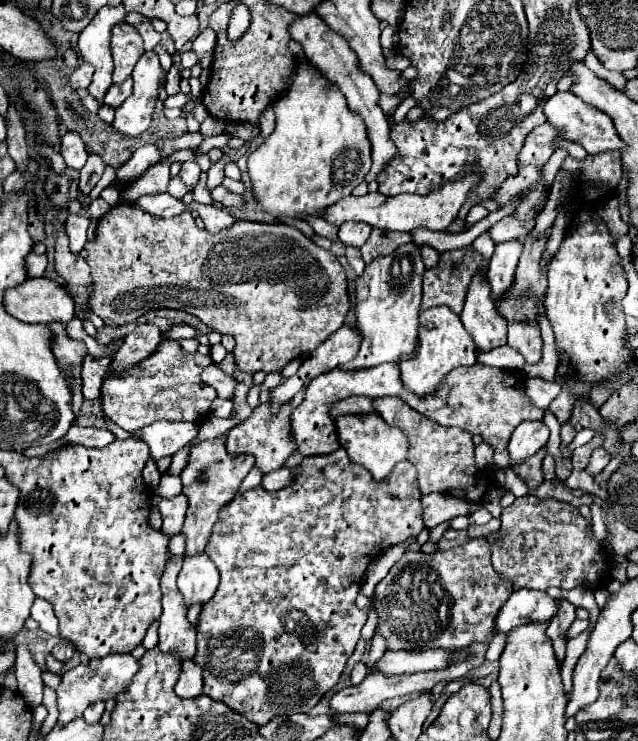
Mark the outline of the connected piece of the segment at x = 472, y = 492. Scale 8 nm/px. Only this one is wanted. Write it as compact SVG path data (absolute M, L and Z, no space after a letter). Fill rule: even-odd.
M378 397L378 399L372 399L372 403L374 403L374 411L388 425L398 427L408 437L408 443L410 443L408 461L418 469L418 489L422 491L422 495L436 491L436 493L452 495L456 499L464 499L470 503L480 503L484 493L496 485L492 469L480 471L476 467L472 433L464 429L456 429L456 427L438 425L432 419L414 411L400 397Z

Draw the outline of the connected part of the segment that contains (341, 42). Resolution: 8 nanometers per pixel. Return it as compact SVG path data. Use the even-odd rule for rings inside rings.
M306 13L306 15L300 15L292 25L290 25L290 37L294 41L298 41L306 53L306 57L318 67L322 69L330 79L334 79L338 83L338 87L342 89L342 93L346 95L348 99L348 105L350 109L358 111L364 121L366 121L366 127L368 127L368 135L370 135L370 143L372 143L372 169L370 173L366 175L365 181L374 181L378 171L382 171L382 167L394 157L396 153L396 147L394 143L390 141L390 121L386 119L386 115L382 115L382 109L378 105L378 89L376 85L372 83L370 75L358 71L358 59L354 55L354 51L350 51L346 39L342 39L336 31L332 31L316 13Z

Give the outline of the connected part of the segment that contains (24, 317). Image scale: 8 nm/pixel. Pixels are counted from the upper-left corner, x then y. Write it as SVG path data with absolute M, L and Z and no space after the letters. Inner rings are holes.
M48 277L28 279L4 295L6 311L24 323L68 323L74 319L74 301L68 291Z

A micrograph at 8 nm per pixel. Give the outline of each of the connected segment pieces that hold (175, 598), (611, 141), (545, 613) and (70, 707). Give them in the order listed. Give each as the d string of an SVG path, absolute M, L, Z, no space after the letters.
M172 557L172 561L168 563L164 575L162 575L162 607L164 607L164 613L160 617L160 651L162 653L176 653L180 659L192 659L194 653L196 653L196 625L192 625L186 617L188 613L188 607L176 587L176 575L182 567L182 557Z
M572 91L556 93L556 95L548 97L544 103L544 115L546 115L548 123L552 127L556 127L556 131L562 135L562 139L582 145L588 155L596 155L596 153L604 153L604 151L612 151L612 149L622 147L622 139L618 137L618 133L612 125L612 119L606 117L606 113L598 111L596 107L590 107L588 103L584 103Z
M518 589L510 595L504 607L500 607L494 623L498 631L506 633L524 623L550 621L556 611L558 611L556 599L552 599L546 591Z
M116 653L116 655L108 655L104 659L92 659L88 665L80 663L78 667L66 671L62 675L62 683L58 685L56 693L58 693L58 711L60 711L60 717L58 717L58 723L68 723L72 719L78 719L82 717L84 709L102 699L102 701L108 701L110 697L116 697L122 689L126 689L134 677L134 673L138 671L138 661L130 655L130 653Z

